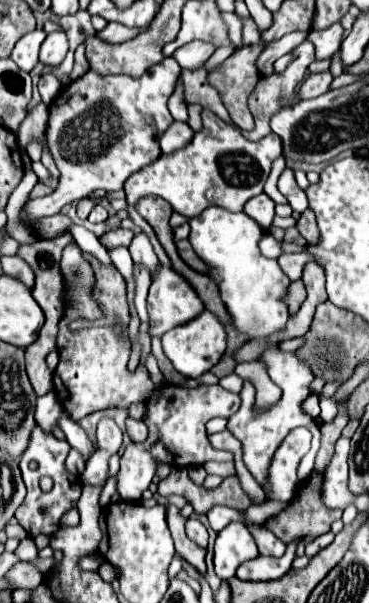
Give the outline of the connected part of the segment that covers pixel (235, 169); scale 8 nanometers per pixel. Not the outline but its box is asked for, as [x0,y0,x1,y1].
[124,111,282,219]

